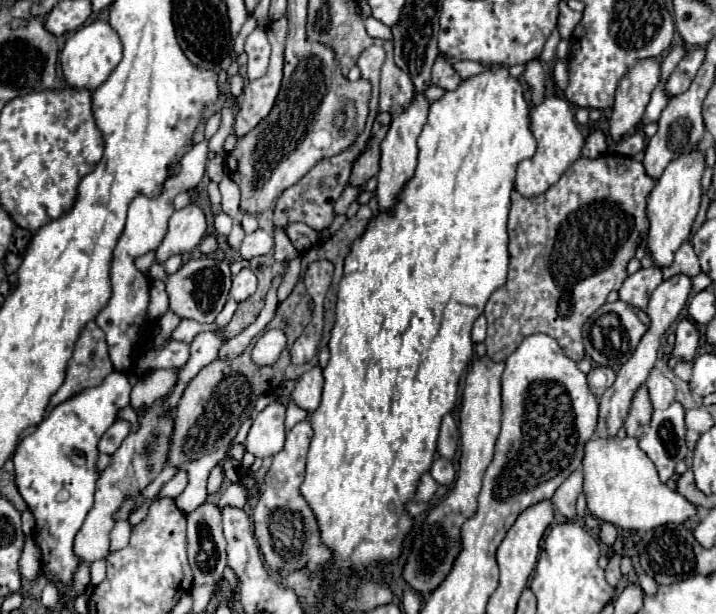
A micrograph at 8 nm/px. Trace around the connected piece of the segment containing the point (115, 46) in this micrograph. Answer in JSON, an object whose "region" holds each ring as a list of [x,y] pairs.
{"region":[[[95,20],[91,24],[81,26],[67,38],[61,50],[61,68],[63,76],[67,78],[67,84],[71,88],[89,88],[91,92],[109,78],[119,60],[121,60],[119,36],[115,34],[115,30],[111,30],[111,24],[105,20]]]}

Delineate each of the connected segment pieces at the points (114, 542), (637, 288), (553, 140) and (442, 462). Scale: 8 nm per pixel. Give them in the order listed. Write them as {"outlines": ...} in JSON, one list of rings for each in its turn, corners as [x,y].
{"outlines":[[[[119,520],[115,524],[115,528],[111,530],[111,550],[121,550],[123,546],[127,546],[129,542],[129,532],[131,532],[131,526],[127,524],[127,520]]],[[[641,268],[639,272],[625,278],[619,288],[619,300],[637,308],[645,308],[653,290],[663,282],[659,268]]],[[[547,96],[543,104],[531,110],[531,132],[537,138],[537,152],[533,158],[519,162],[515,178],[515,190],[525,198],[533,198],[549,190],[561,178],[561,174],[581,156],[581,150],[585,146],[585,136],[577,128],[571,106],[557,96]]],[[[435,458],[429,468],[429,474],[439,486],[451,486],[455,480],[455,468],[447,458]]]]}

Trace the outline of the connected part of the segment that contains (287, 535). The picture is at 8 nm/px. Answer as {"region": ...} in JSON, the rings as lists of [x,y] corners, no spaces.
{"region":[[[307,420],[295,424],[287,432],[285,446],[281,452],[273,456],[271,468],[267,470],[263,480],[265,484],[263,492],[259,494],[257,506],[253,510],[255,538],[259,542],[261,554],[265,556],[269,568],[283,574],[289,574],[291,570],[299,570],[299,568],[307,568],[309,572],[315,572],[319,566],[331,560],[331,550],[323,546],[319,538],[319,524],[315,522],[315,514],[311,514],[307,500],[299,492],[299,486],[305,476],[305,456],[311,436],[313,436],[313,428]]]}

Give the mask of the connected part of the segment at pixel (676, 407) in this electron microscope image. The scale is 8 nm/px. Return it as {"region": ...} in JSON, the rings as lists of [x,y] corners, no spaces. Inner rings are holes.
{"region":[[[673,402],[665,410],[653,410],[639,448],[655,464],[661,482],[667,482],[675,474],[677,462],[687,456],[685,410],[679,402]]]}

